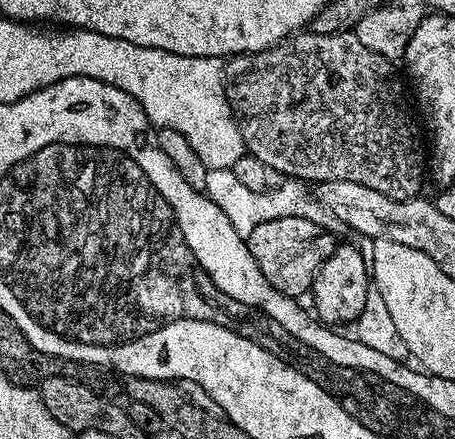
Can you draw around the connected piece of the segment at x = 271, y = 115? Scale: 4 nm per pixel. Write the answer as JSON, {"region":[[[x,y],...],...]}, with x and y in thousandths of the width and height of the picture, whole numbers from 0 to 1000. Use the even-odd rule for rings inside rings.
{"region":[[[657,73],[587,114],[501,130],[490,198],[538,319],[541,349],[580,369],[589,390],[633,396],[633,408],[668,419],[776,410],[776,419],[802,419],[802,428],[879,460],[923,449],[943,351],[923,280],[912,280],[895,244],[886,187],[868,150],[862,134],[802,109],[778,73]]]}

